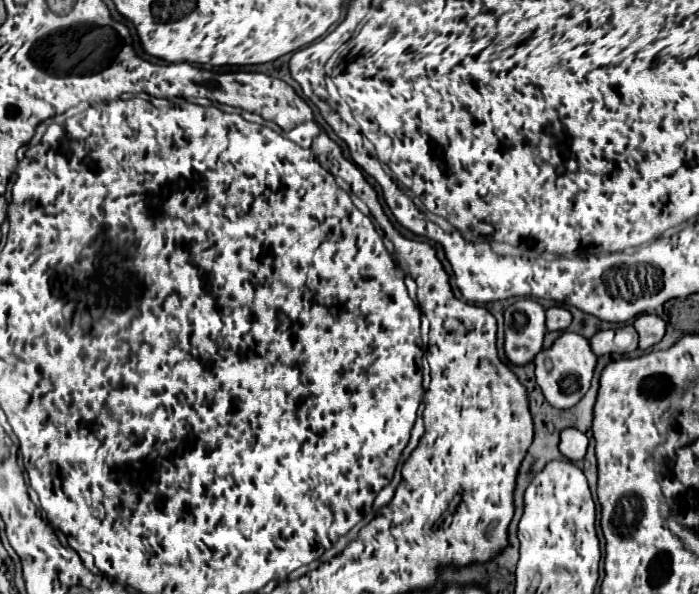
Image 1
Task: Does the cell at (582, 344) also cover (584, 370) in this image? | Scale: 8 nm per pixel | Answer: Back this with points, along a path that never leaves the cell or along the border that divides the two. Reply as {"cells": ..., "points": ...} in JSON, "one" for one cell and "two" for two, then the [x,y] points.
{"cells":"one","points":[[582,368]]}

